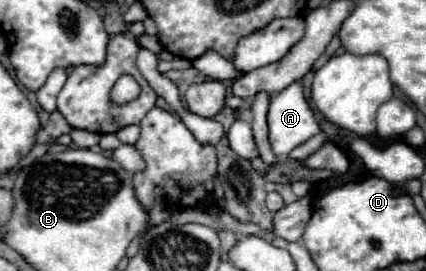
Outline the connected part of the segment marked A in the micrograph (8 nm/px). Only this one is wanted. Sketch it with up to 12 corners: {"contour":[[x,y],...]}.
{"contour":[[294,80],[270,98],[268,138],[276,156],[320,132]]}

